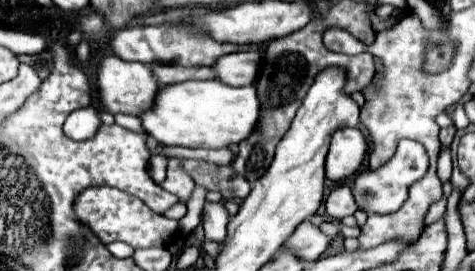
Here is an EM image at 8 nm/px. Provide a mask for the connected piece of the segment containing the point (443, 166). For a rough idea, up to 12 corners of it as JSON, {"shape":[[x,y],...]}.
{"shape":[[442,147],[438,157],[438,177],[450,181],[452,159],[450,149]]}

